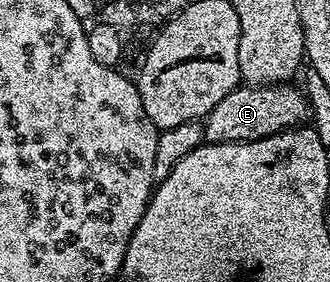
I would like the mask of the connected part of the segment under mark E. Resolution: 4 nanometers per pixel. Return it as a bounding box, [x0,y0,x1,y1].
[203,83,309,145]

